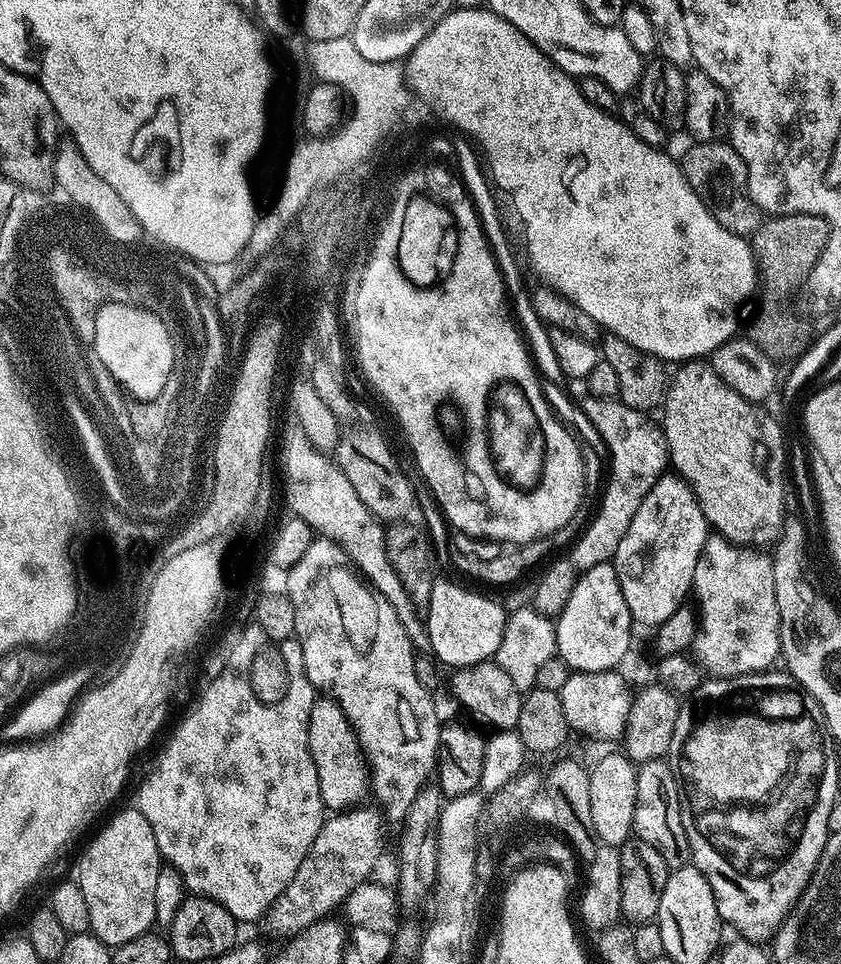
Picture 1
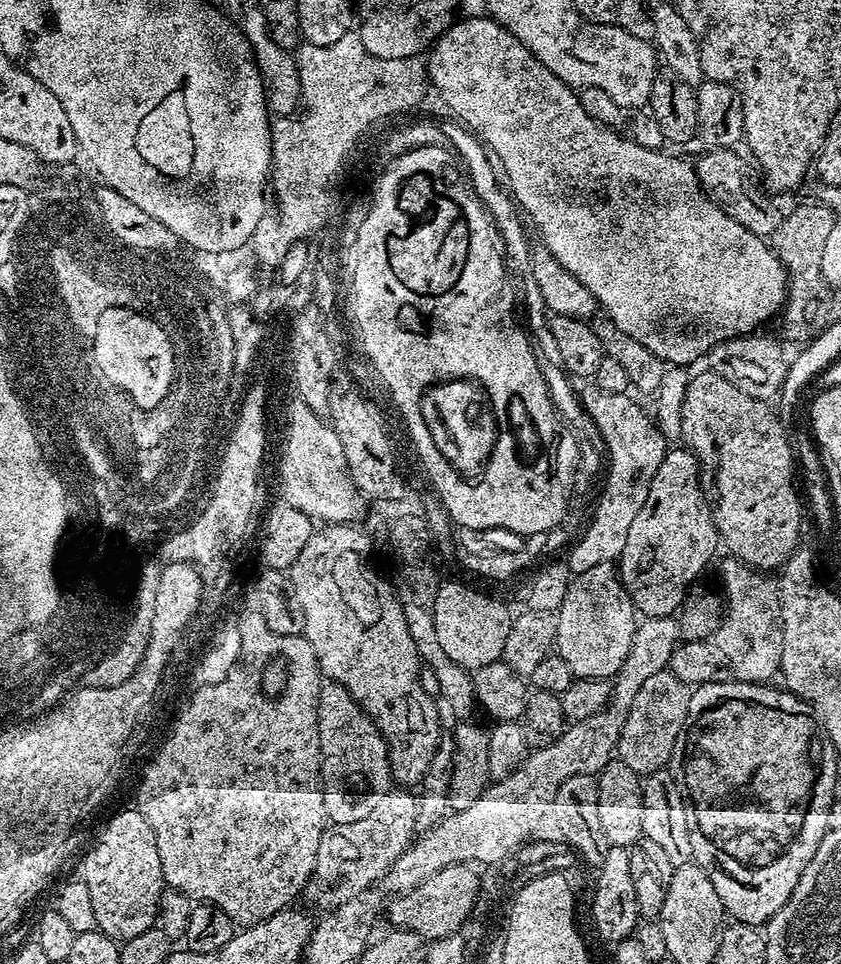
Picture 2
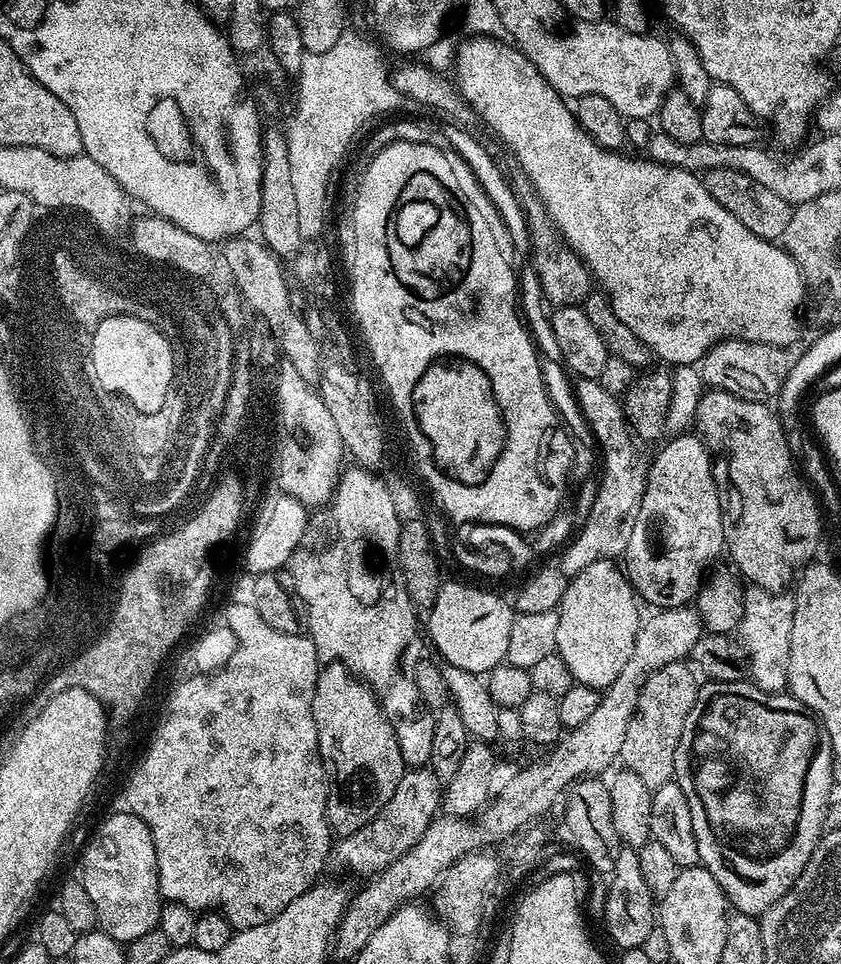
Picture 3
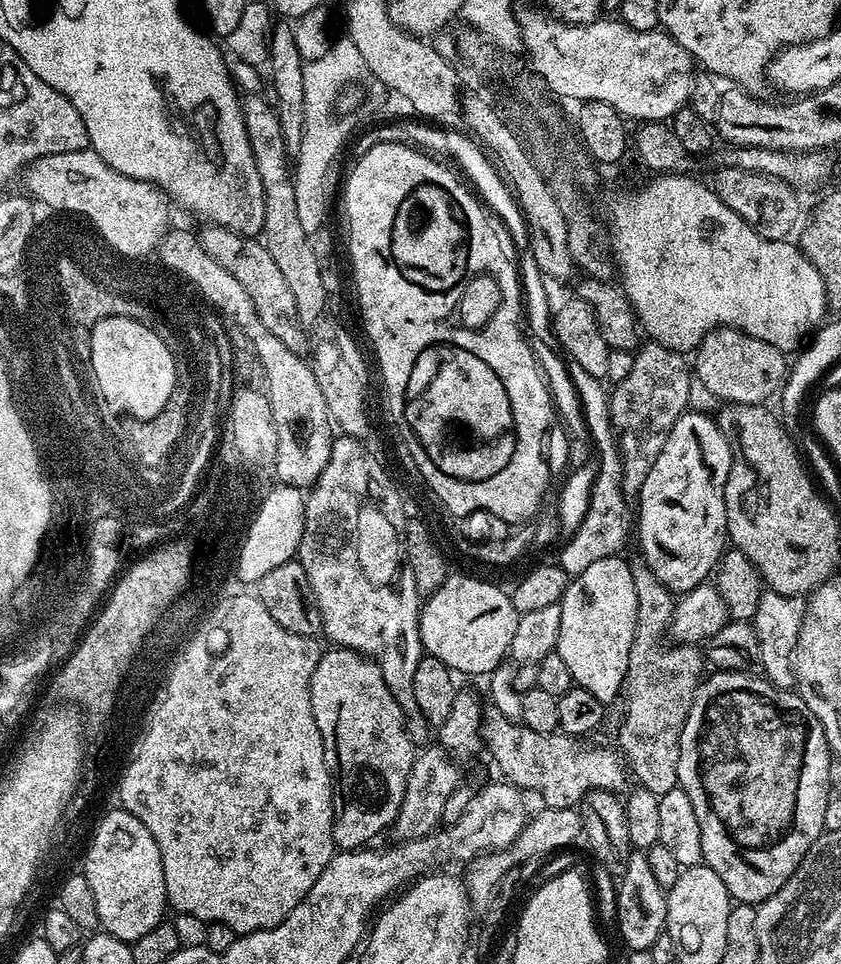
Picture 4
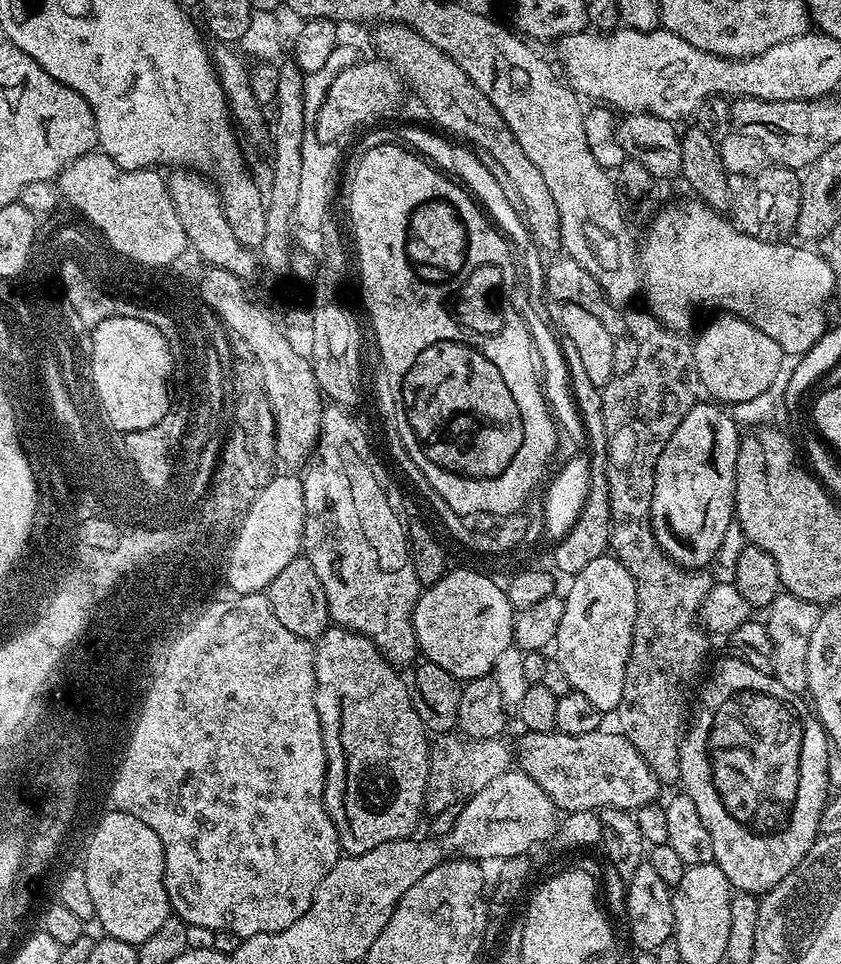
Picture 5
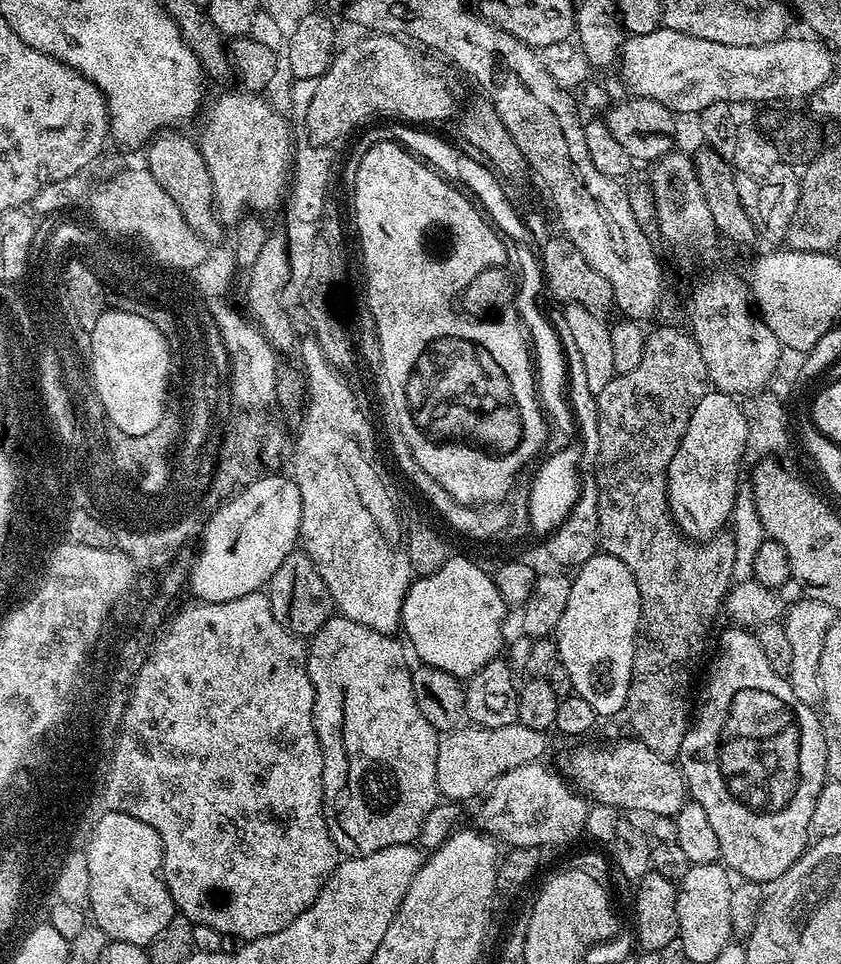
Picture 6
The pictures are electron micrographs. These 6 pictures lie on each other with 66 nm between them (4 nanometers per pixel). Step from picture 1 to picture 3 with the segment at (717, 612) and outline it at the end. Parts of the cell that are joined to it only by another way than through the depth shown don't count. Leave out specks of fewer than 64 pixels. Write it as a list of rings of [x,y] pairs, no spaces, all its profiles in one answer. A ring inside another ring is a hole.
[[[755,586],[745,587],[743,595],[744,609],[738,635],[740,634],[741,640],[739,643],[746,649],[751,683],[763,692],[783,693],[788,687],[793,601],[789,597],[787,600],[787,595],[768,592]]]

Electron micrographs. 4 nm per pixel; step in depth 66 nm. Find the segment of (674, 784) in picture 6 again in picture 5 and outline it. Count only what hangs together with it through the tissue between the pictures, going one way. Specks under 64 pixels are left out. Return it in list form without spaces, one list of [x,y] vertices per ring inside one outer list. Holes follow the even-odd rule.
[[[619,730],[590,734],[562,734],[558,731],[523,733],[520,745],[514,748],[519,771],[524,772],[553,802],[557,809],[569,814],[576,811],[622,808],[635,810],[661,799],[662,782],[650,770],[646,758]]]

